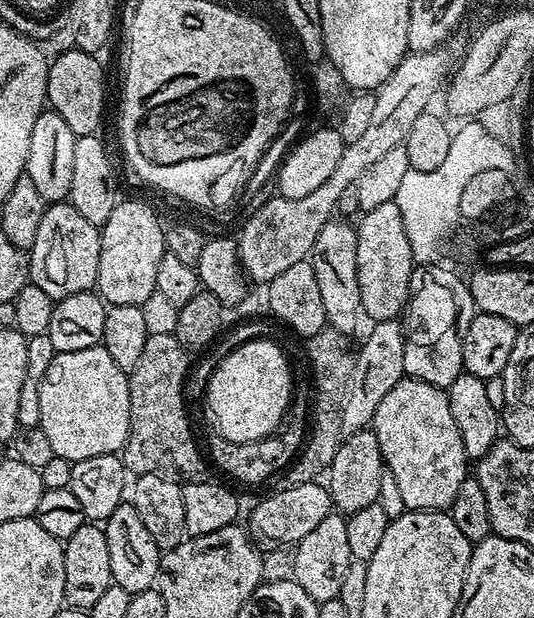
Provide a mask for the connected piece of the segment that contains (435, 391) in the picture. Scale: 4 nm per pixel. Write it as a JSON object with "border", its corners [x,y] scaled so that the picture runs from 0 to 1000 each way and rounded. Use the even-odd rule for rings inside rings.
{"border":[[[758,607],[745,620],[738,620],[738,628],[725,639],[715,639],[715,652],[708,652],[708,665],[700,665],[693,693],[708,710],[723,764],[738,769],[738,782],[745,782],[745,796],[753,799],[758,825],[845,825],[858,786],[869,772],[878,770],[880,743],[865,723],[865,704],[858,704],[850,672],[843,672],[837,634],[816,623]]]}

